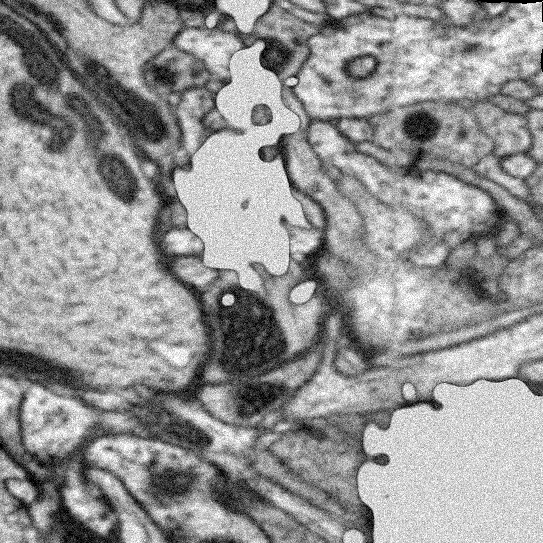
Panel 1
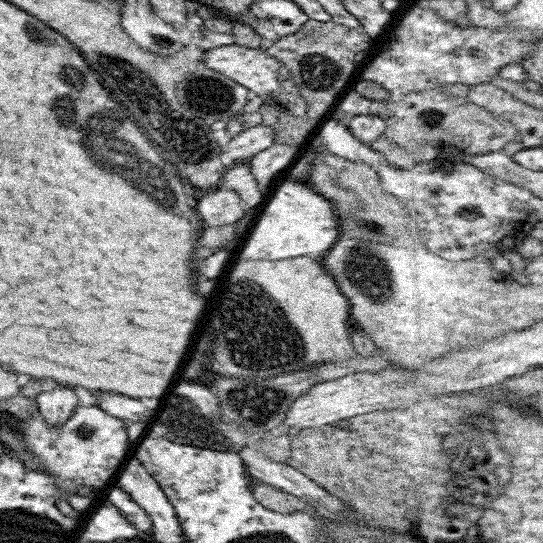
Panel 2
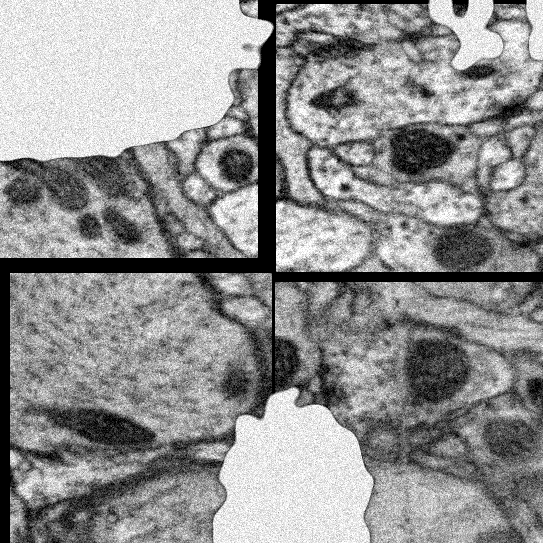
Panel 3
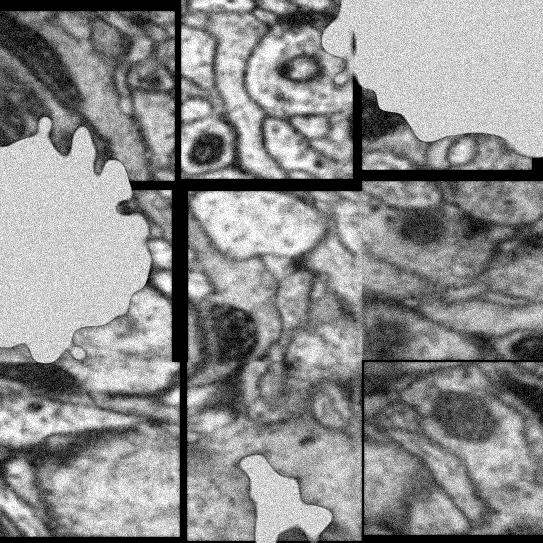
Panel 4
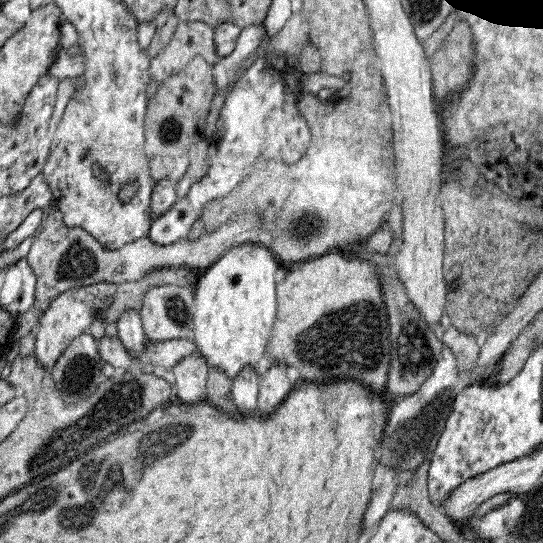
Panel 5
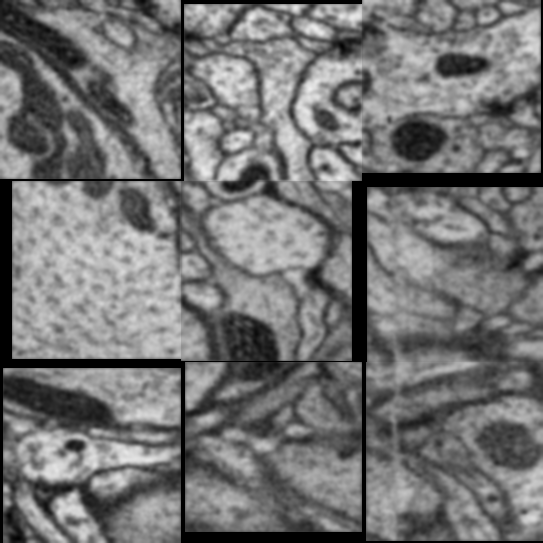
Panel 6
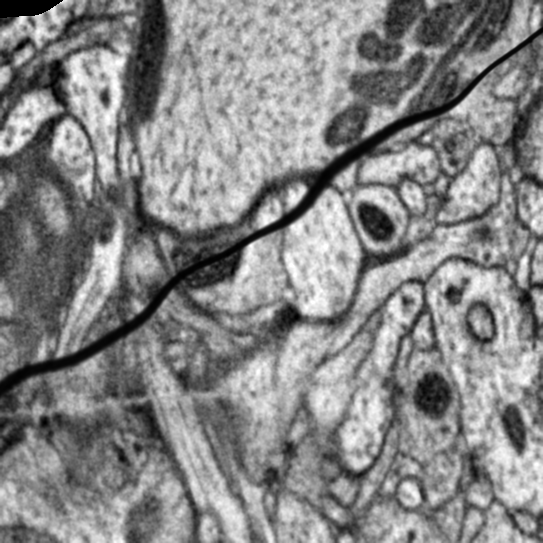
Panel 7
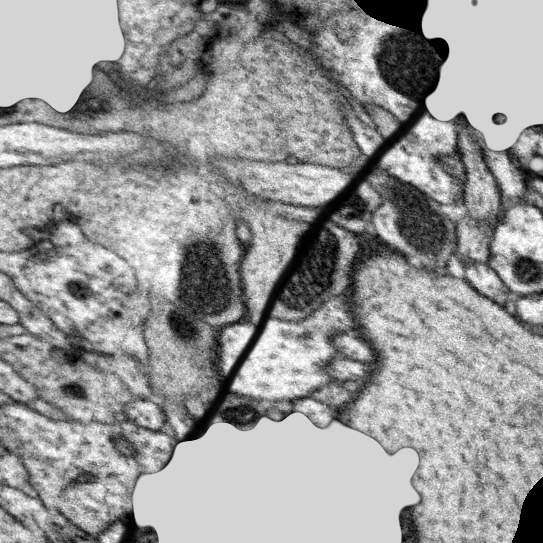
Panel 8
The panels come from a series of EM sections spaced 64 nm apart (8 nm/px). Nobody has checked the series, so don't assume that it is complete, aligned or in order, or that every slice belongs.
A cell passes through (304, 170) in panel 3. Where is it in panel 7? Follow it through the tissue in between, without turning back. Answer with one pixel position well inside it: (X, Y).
(497, 238)

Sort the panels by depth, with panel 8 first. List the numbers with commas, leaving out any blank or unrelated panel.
8, 2, 5, 1, 7, 6, 4, 3

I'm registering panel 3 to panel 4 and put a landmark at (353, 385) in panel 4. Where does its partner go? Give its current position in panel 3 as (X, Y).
(399, 417)

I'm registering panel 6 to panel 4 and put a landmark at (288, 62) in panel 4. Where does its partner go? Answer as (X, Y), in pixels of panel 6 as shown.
(336, 89)

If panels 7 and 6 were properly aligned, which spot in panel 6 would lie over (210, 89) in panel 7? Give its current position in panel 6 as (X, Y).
(82, 333)

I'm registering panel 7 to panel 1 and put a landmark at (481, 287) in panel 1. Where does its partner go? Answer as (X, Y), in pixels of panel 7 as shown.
(280, 473)

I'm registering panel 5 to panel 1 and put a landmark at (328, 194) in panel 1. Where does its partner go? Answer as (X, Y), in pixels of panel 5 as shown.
(222, 231)

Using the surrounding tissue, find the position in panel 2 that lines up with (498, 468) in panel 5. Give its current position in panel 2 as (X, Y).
(172, 509)

